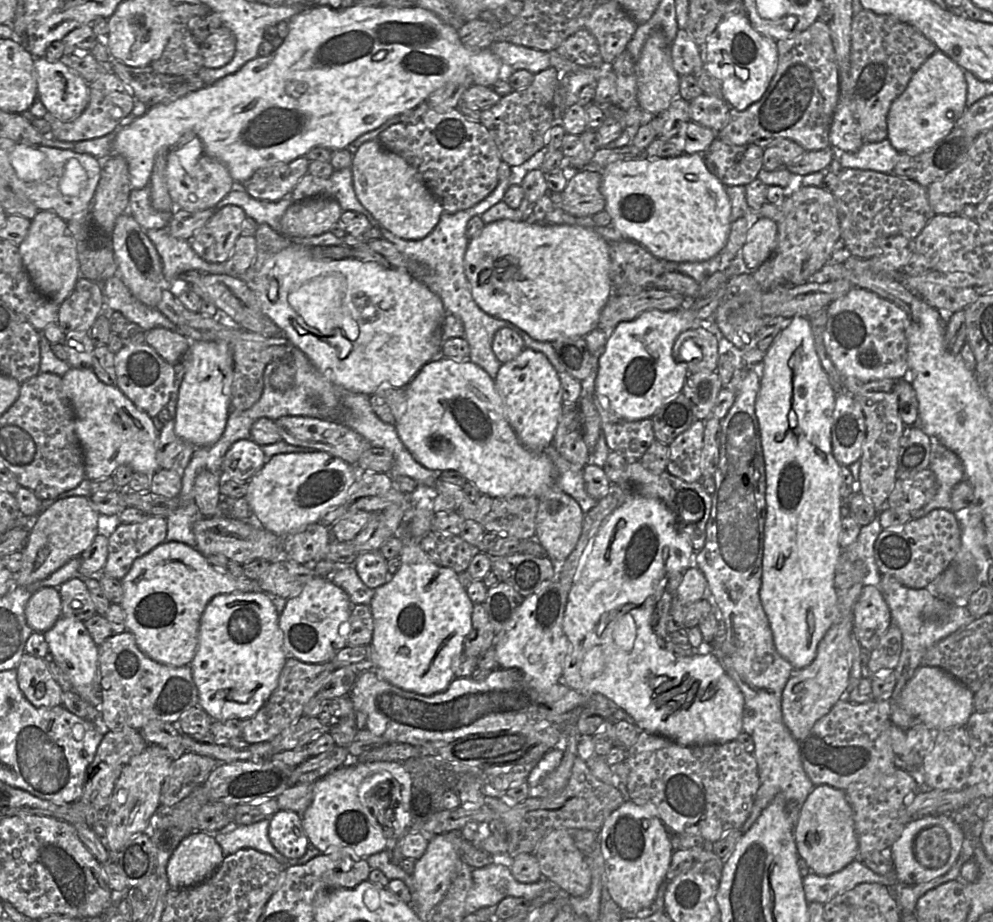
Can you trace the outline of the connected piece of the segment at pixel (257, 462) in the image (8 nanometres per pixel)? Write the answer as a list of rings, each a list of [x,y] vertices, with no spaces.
[[[251,438],[236,441],[226,452],[222,473],[236,481],[249,481],[268,461],[261,447]]]

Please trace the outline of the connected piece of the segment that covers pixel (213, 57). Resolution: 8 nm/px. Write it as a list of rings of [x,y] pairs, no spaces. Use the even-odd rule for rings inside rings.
[[[226,26],[214,30],[199,44],[203,57],[203,66],[219,68],[226,65],[234,56],[236,39]]]

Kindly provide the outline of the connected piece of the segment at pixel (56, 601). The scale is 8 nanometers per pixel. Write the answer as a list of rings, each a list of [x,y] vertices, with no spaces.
[[[42,587],[28,600],[25,618],[33,632],[45,633],[62,616],[61,598],[58,588]]]

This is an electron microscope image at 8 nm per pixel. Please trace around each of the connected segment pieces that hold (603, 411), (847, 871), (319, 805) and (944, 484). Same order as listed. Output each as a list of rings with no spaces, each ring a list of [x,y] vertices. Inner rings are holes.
[[[594,394],[592,402],[601,419],[601,432],[610,451],[621,454],[628,461],[638,461],[654,442],[650,418],[627,421],[614,414],[604,397]]]
[[[858,859],[834,874],[820,876],[810,873],[803,878],[804,893],[808,903],[826,904],[834,897],[862,883],[879,883],[893,890],[898,885],[898,880],[894,869],[887,875],[879,875]]]
[[[350,760],[314,782],[312,802],[301,815],[309,842],[323,853],[353,850],[361,858],[388,849],[386,828],[393,829],[395,839],[407,832],[411,786],[411,775],[403,763]]]
[[[935,437],[930,438],[931,461],[929,468],[936,476],[938,490],[926,505],[910,512],[911,518],[923,517],[936,508],[951,510],[951,489],[965,478],[963,464],[957,454],[943,446]]]

